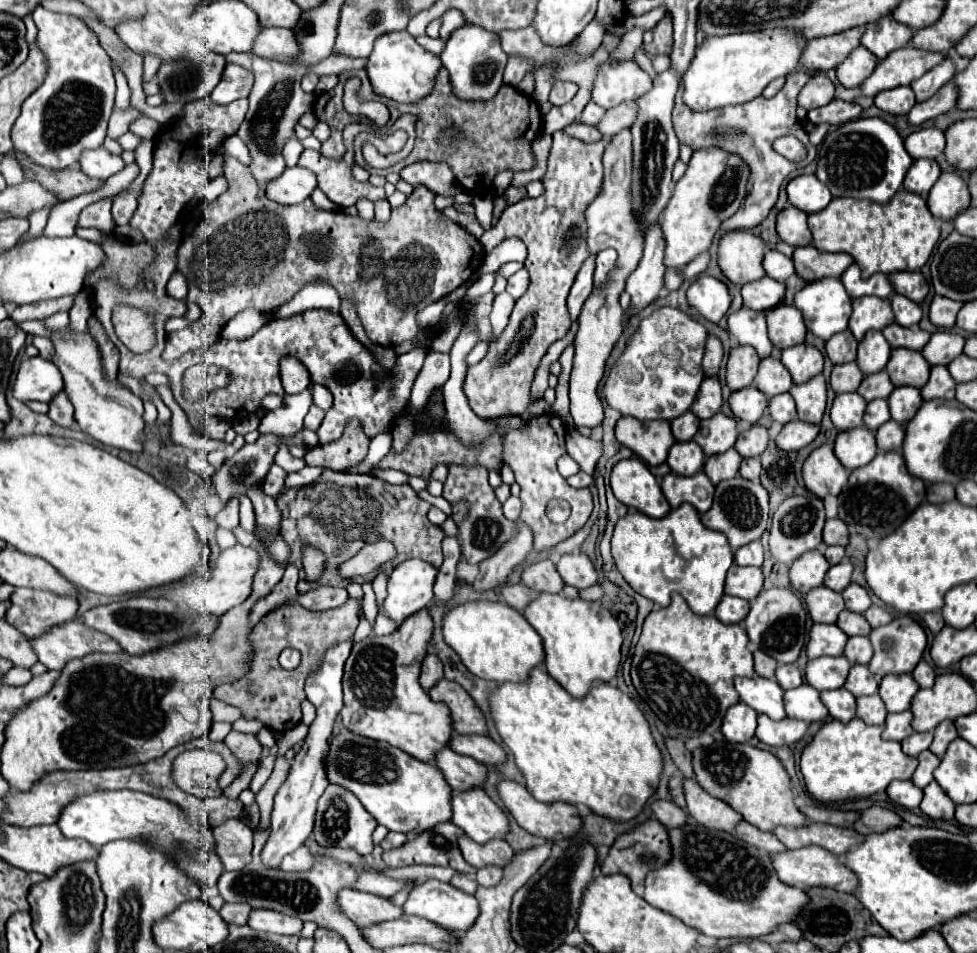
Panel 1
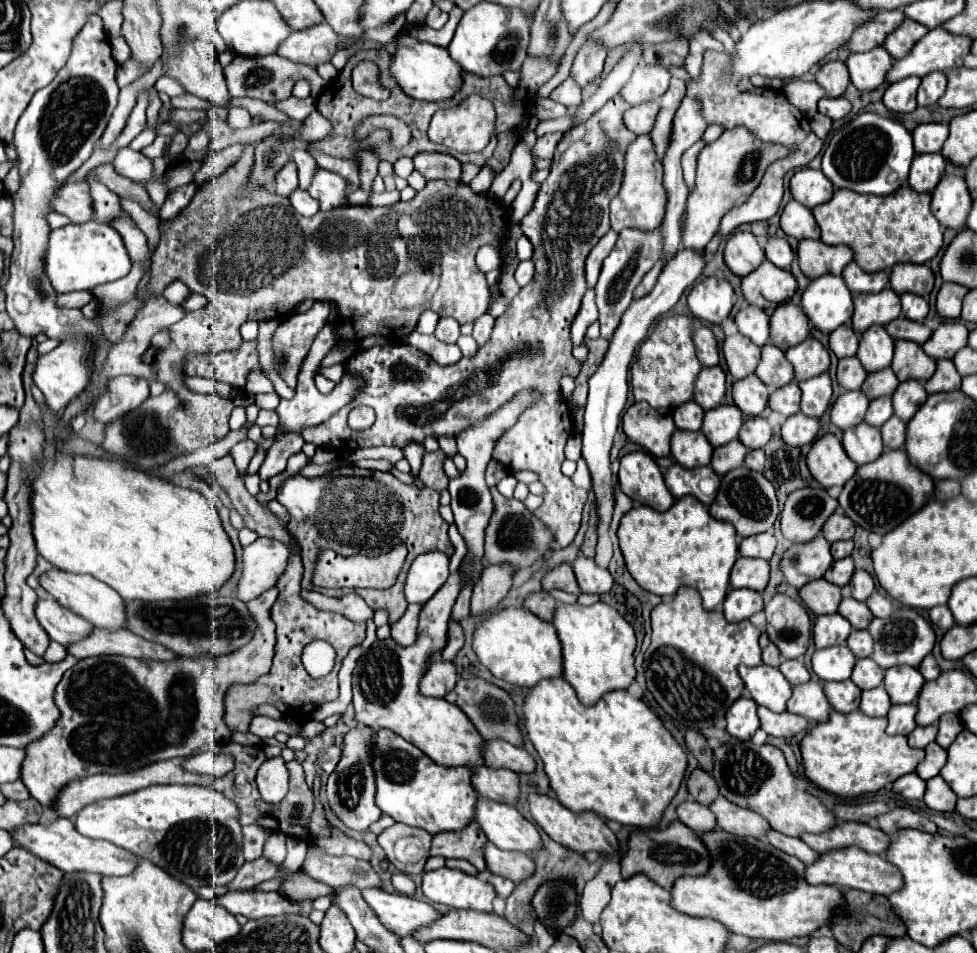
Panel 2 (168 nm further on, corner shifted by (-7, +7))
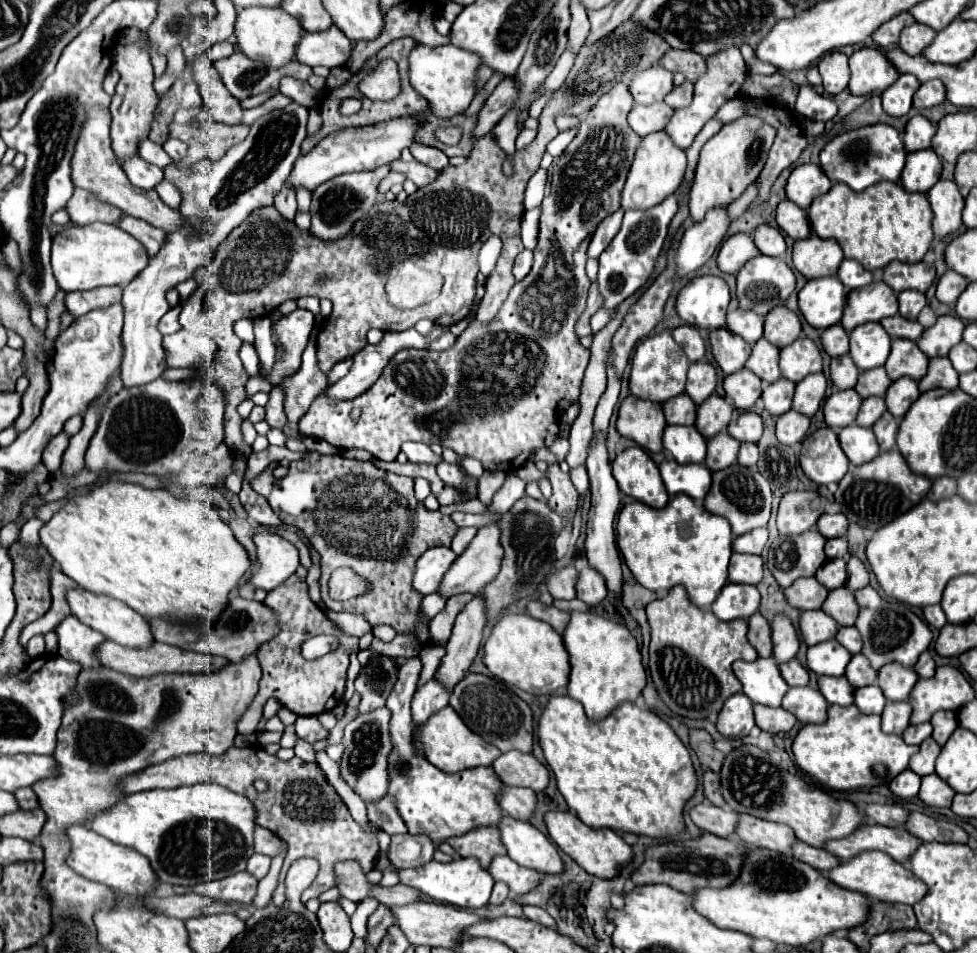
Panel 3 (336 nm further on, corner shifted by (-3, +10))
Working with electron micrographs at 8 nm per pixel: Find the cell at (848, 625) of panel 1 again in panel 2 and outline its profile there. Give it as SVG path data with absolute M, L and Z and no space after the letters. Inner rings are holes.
M848 597L848 599L844 599L840 603L838 613L842 617L846 617L854 629L866 629L870 625L870 621L874 619L872 611L866 607L866 603L860 603L860 601L852 599L852 597Z

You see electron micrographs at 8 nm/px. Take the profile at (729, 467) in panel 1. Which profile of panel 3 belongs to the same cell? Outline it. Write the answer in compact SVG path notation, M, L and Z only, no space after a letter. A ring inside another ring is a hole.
M726 430L716 434L714 438L708 440L708 456L706 456L706 466L716 472L732 466L736 462L740 442L736 442Z

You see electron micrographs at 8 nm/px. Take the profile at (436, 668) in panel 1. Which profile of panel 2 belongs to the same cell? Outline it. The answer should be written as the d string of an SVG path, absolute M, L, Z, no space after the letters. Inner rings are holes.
M432 661L430 669L424 673L420 681L420 693L426 697L438 697L442 699L446 693L450 693L456 685L456 667L448 661Z

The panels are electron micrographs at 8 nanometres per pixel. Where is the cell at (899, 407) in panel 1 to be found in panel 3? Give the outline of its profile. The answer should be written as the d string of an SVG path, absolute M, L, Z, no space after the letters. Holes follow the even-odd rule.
M900 378L896 382L890 384L888 392L886 392L886 406L888 406L888 412L894 416L894 418L902 418L908 408L912 406L912 402L920 396L920 390L918 390L918 384L916 380L912 378Z

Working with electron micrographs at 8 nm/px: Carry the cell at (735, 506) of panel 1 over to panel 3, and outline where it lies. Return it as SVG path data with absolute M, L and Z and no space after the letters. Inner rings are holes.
M732 464L724 470L712 474L712 488L704 500L704 508L710 514L722 516L730 522L732 534L742 536L754 528L766 526L770 518L770 504L772 504L772 490L768 480L756 468L744 468L740 464Z

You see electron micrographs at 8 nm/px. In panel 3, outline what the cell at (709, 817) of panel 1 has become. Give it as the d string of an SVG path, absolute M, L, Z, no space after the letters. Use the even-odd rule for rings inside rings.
M738 814L736 834L748 846L760 846L760 848L782 852L782 854L788 852L792 842L796 840L794 832L786 824L760 820L750 814Z

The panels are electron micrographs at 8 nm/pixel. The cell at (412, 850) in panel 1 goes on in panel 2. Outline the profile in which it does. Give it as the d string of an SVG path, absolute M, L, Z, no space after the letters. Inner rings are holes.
M472 821L462 831L446 831L438 833L432 839L432 855L444 855L454 859L466 859L470 861L478 871L486 871L484 863L484 845L488 843L482 827Z

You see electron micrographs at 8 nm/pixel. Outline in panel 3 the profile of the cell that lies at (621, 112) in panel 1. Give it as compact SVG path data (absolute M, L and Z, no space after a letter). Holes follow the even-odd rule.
M662 100L662 102L654 102L650 106L640 106L636 104L630 114L628 114L628 124L630 128L638 134L638 136L646 136L650 132L658 132L664 130L664 126L668 124L670 116L672 116L672 108Z

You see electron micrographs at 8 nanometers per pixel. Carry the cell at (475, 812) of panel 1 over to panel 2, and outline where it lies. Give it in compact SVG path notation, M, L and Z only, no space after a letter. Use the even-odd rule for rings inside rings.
M478 799L476 821L484 829L488 841L504 851L536 853L544 847L538 829L512 805Z

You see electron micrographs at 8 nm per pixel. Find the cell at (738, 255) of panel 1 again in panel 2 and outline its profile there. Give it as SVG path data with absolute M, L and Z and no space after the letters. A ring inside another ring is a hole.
M736 231L726 241L724 261L726 261L728 269L738 277L744 277L744 275L752 273L752 269L760 267L760 263L764 259L766 259L764 249L756 241L756 237L748 231Z

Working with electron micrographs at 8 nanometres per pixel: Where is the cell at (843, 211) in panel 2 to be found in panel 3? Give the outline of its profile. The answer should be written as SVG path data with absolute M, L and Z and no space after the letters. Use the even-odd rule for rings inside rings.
M878 182L862 192L854 192L846 184L834 184L828 194L810 204L808 218L820 238L836 238L844 250L844 258L854 258L872 272L892 260L920 262L934 238L934 214L926 194L906 192L896 182Z

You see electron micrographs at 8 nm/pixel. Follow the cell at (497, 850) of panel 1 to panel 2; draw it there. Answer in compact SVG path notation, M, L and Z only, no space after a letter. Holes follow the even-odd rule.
M488 843L484 847L484 857L486 857L488 871L492 871L494 875L512 879L514 883L526 881L536 871L536 865L534 865L534 859L532 857L522 855L522 853L502 851L502 849L498 849L492 843Z

